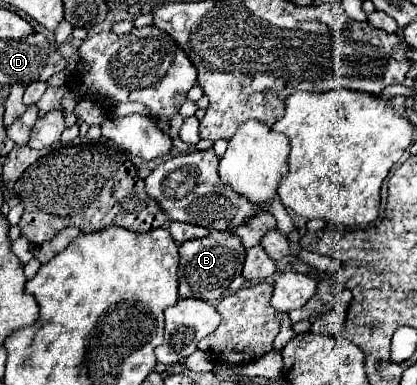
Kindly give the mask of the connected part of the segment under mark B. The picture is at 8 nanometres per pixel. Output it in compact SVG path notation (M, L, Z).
M210 231L210 235L202 239L182 243L180 245L180 269L178 269L180 297L204 299L208 303L218 301L220 297L224 297L228 285L242 273L244 255L246 255L246 249L234 233Z

